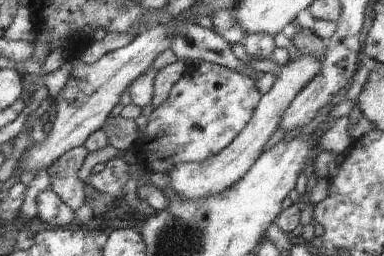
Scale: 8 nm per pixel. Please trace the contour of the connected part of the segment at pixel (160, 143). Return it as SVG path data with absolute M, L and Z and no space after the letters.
M212 62L188 66L170 97L148 118L140 141L132 149L148 172L172 174L184 162L205 162L224 151L246 129L261 102L256 79Z

